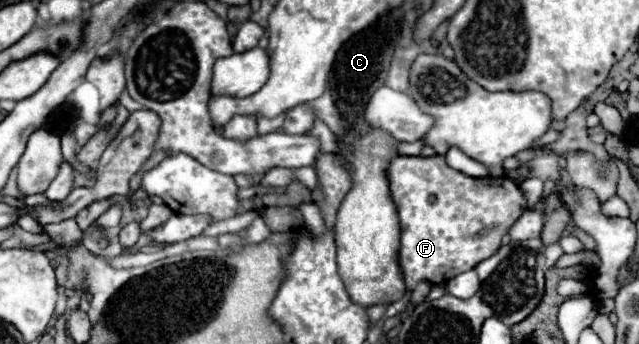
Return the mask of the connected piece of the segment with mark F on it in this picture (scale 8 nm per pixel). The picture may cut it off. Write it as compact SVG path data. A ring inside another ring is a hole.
M395 157L387 167L391 199L397 207L401 221L401 249L399 263L405 279L407 291L413 291L419 281L429 281L431 285L443 285L451 277L473 269L479 261L489 259L501 247L501 237L511 229L511 225L527 211L527 199L521 189L509 177L469 177L461 171L451 169L445 157ZM489 229L487 235L477 235Z

